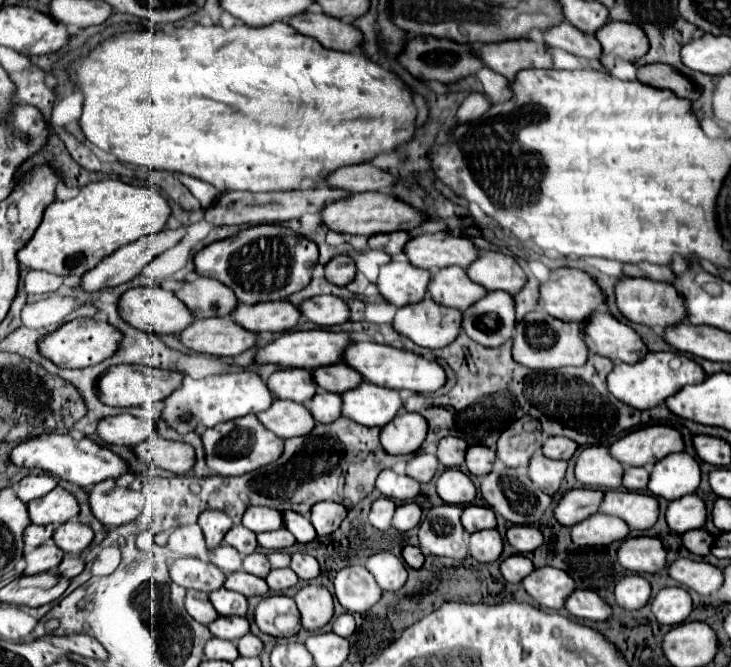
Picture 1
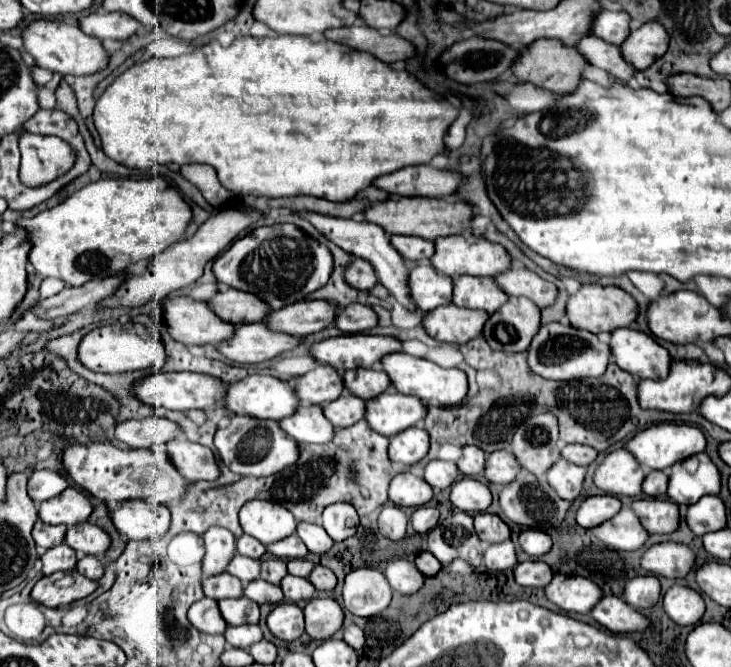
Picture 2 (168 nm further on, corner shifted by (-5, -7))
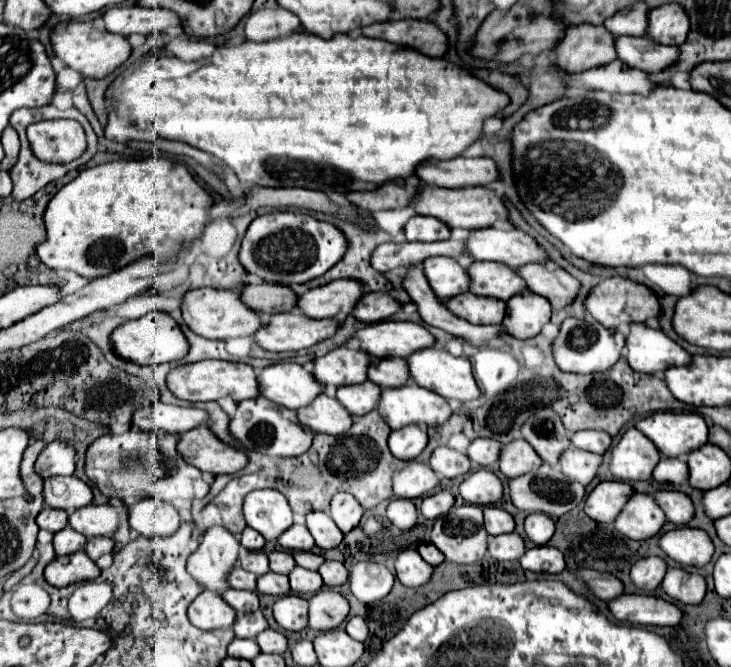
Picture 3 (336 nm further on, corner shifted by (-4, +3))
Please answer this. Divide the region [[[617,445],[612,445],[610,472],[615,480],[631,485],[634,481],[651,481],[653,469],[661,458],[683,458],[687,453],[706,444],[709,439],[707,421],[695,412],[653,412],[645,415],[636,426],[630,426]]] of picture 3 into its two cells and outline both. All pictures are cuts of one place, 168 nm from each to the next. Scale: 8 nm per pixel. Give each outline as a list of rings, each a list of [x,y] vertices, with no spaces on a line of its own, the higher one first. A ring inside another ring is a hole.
[[[695,410],[648,413],[635,429],[652,441],[663,458],[686,457],[709,439],[707,421]]]
[[[630,426],[617,445],[612,445],[610,472],[615,480],[631,485],[634,481],[651,481],[653,469],[661,461],[658,449],[641,431]]]

